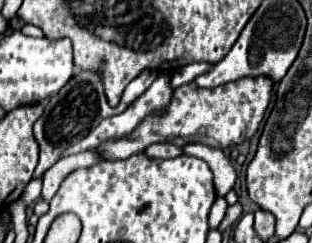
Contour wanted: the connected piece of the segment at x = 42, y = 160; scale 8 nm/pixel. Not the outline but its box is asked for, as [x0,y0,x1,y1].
[35,71,117,177]

